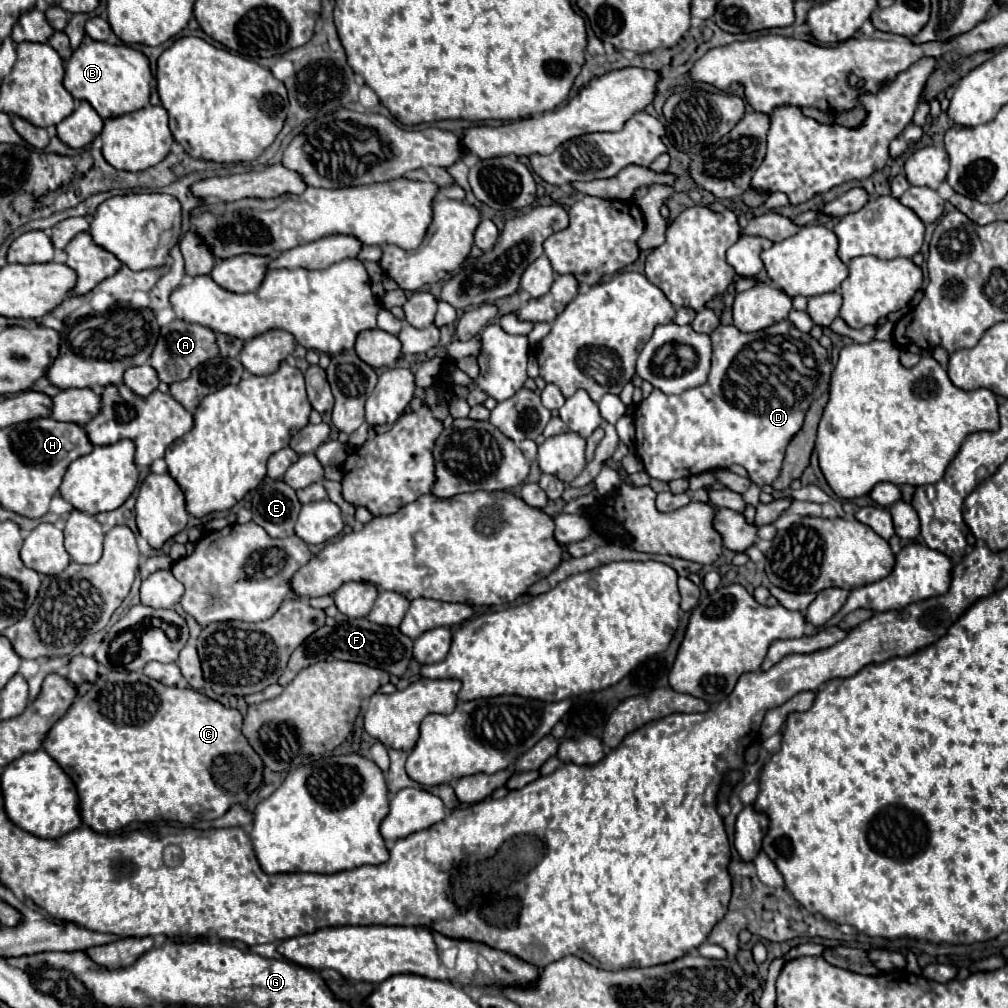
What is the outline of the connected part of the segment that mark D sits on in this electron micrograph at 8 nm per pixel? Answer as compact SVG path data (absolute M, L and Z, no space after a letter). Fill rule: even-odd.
M788 319L756 333L742 333L734 325L718 325L710 337L714 349L712 369L704 385L680 395L666 395L660 389L652 389L652 393L636 405L632 417L636 427L636 453L642 459L646 473L660 481L692 477L738 463L748 471L756 485L770 485L780 475L790 439L802 429L806 409L828 389L832 365L826 349L812 335L798 331ZM786 367L798 371L800 379L796 383L788 379Z

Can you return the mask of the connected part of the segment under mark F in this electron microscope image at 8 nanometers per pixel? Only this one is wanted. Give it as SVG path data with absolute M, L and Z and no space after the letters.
M346 619L338 623L336 627L320 627L316 633L312 633L290 657L286 671L280 675L278 685L288 685L296 673L308 665L314 665L318 661L324 661L328 655L334 659L344 659L344 661L356 661L364 663L382 671L388 671L394 677L402 677L412 661L412 645L414 641L400 633L400 629L394 627L382 627L376 623L370 623L368 619Z

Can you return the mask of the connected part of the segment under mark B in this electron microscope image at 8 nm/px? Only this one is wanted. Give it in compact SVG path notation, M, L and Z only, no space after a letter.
M84 41L66 63L64 87L74 99L88 101L102 119L138 111L150 99L150 63L148 57L128 45L108 45L102 41Z

